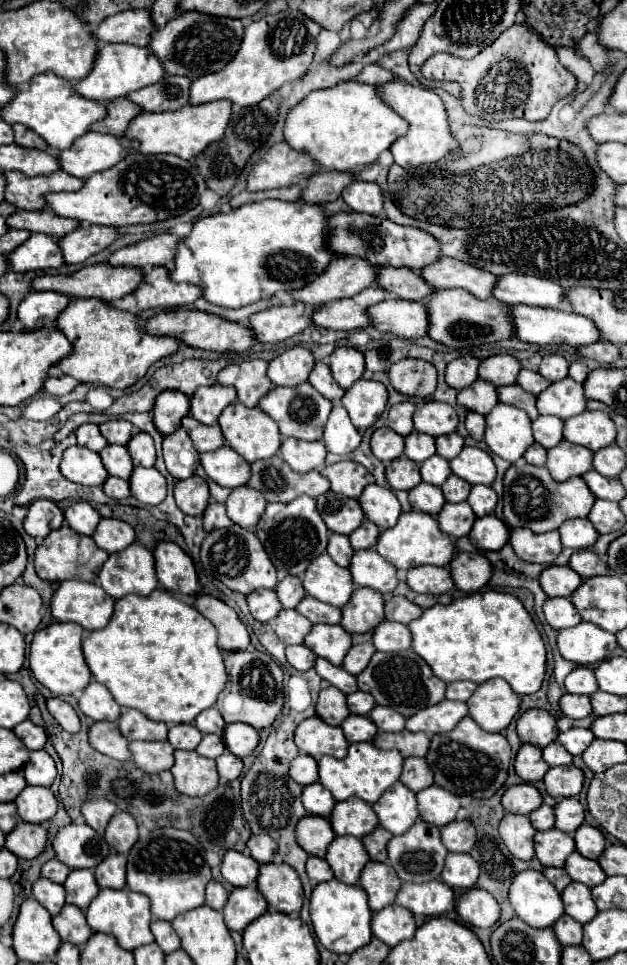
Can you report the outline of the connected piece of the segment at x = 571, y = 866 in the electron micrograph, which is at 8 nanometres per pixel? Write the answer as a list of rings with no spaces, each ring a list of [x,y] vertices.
[[[572,852],[572,856],[568,856],[564,868],[566,868],[566,872],[570,874],[572,880],[578,882],[578,878],[582,878],[580,882],[586,884],[588,888],[594,888],[596,884],[604,882],[604,878],[606,878],[606,874],[604,874],[604,870],[600,868],[598,860],[584,858],[584,856],[580,856],[578,852]]]

